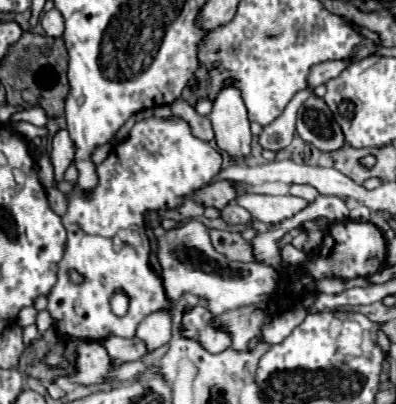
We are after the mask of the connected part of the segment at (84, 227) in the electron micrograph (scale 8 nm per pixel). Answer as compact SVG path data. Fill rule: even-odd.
M151 116L147 120L137 122L129 136L113 146L109 156L97 166L97 186L89 192L75 188L67 194L69 208L67 214L61 218L63 226L67 230L67 248L65 256L59 262L57 270L57 282L47 294L49 308L47 312L53 318L55 330L59 338L79 338L79 340L95 340L101 342L109 336L121 336L121 338L133 338L139 322L151 314L167 308L167 296L161 278L151 270L149 254L151 244L145 234L145 212L149 210L173 210L183 204L187 196L197 192L199 188L207 186L221 170L221 152L209 146L207 142L193 136L191 126L183 118L157 118ZM69 270L79 270L85 276L85 282L81 286L73 284L69 280ZM115 288L123 288L131 302L127 314L115 316L109 306L109 298Z

